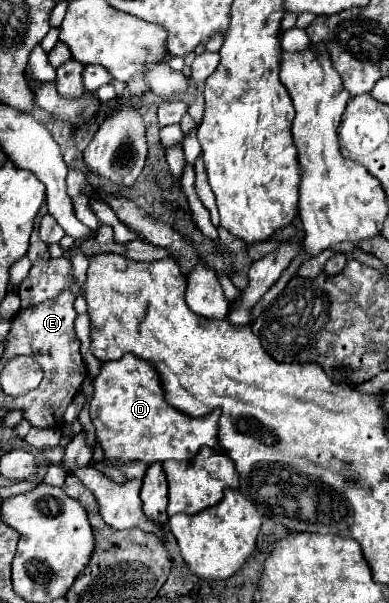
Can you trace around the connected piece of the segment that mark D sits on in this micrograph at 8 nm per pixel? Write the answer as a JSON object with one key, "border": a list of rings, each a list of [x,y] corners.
{"border":[[[126,354],[120,360],[104,362],[100,374],[94,378],[94,396],[90,400],[90,418],[96,428],[96,442],[104,450],[106,460],[112,462],[164,462],[188,460],[202,446],[220,450],[218,446],[218,416],[212,412],[202,418],[190,418],[172,408],[164,400],[160,378],[152,364]]]}

